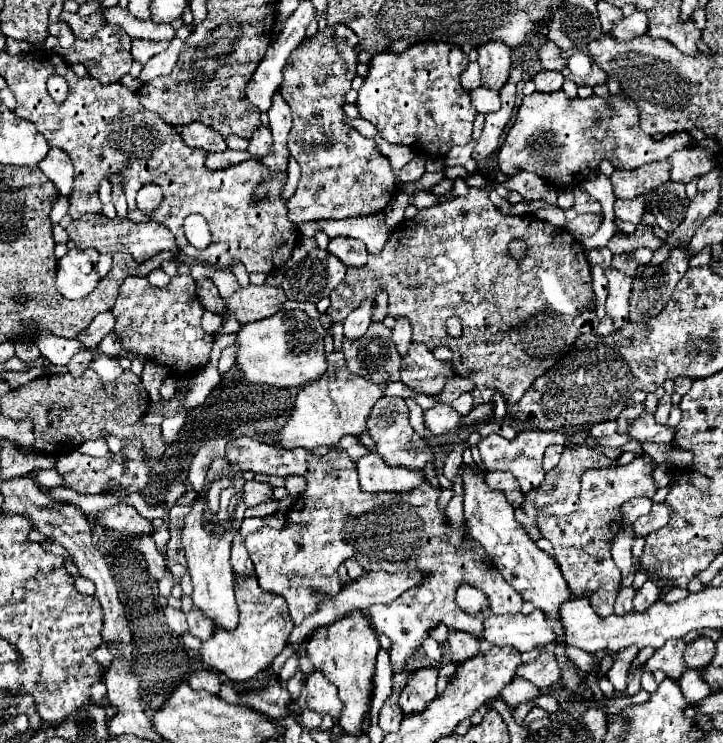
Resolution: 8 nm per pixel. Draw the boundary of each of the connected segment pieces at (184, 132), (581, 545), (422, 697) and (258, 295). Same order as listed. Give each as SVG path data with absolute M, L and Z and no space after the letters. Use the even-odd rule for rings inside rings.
M198 122L182 126L180 136L190 148L200 148L200 150L206 150L206 152L226 150L226 140L220 134L214 134L214 130L210 130L208 126L202 126Z
M648 456L634 458L632 462L624 466L586 470L582 476L580 508L574 514L544 516L542 510L538 510L536 514L536 522L542 536L550 540L554 546L556 562L560 564L560 570L568 582L568 588L576 596L584 592L592 592L590 602L594 602L594 608L598 610L598 614L614 612L614 600L618 594L618 584L622 580L620 570L616 568L610 556L612 538L622 526L620 506L622 502L628 502L630 498L636 498L636 496L646 496L646 498L654 496L658 488L652 482L652 470L654 470L654 464Z
M434 666L422 668L418 670L418 674L414 674L414 678L410 678L410 682L406 684L398 698L398 704L402 706L404 714L418 714L426 710L426 706L436 696L436 678L438 668Z
M268 284L262 286L246 286L238 288L226 302L226 316L234 316L240 324L256 322L268 318L282 310L286 302L286 294L282 288L274 288Z

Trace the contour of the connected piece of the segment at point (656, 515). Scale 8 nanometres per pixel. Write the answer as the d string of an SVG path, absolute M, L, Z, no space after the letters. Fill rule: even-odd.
M652 504L652 512L646 516L640 516L632 524L632 530L634 530L636 538L646 538L650 532L666 526L668 518L670 518L670 508L666 508L664 504Z

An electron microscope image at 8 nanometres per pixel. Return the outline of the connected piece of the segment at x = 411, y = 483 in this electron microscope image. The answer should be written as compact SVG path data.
M376 452L358 460L360 488L364 492L410 492L426 482L422 470L388 466Z

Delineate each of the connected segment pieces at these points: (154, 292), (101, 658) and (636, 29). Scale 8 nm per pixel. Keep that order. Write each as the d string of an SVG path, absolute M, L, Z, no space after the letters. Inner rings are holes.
M190 274L174 276L168 286L156 288L148 278L128 276L112 308L116 316L114 330L124 340L124 350L168 366L172 372L194 372L210 358L214 338L200 328L204 306L196 294L196 282Z
M102 642L96 650L92 650L92 654L90 654L96 662L98 662L98 666L100 666L100 670L102 670L102 674L112 666L112 662L114 662L114 654L112 654L112 648L110 648L110 644L108 642Z
M636 10L632 16L624 18L610 34L614 38L618 38L620 42L626 42L626 40L632 40L640 34L646 34L648 32L648 14Z

